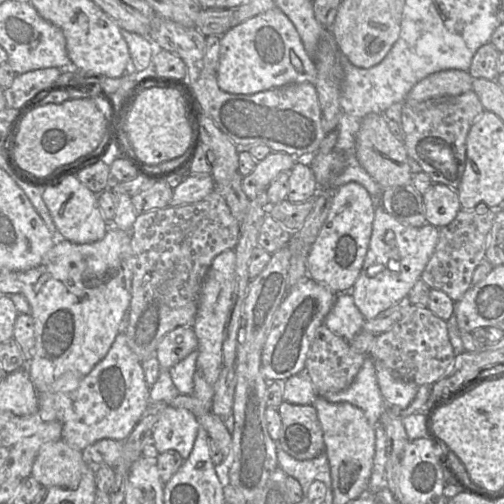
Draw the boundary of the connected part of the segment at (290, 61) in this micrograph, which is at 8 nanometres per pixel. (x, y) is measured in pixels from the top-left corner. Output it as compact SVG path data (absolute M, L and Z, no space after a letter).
M275 7L231 27L222 35L216 77L222 91L250 95L291 83L309 82L314 85L317 70L313 58L305 51L293 23L279 8Z

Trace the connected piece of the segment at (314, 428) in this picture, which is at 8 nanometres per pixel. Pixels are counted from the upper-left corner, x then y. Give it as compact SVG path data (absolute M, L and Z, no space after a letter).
M283 401L277 409L281 417L277 448L282 448L297 460L310 460L324 452L323 431L313 405L298 405Z

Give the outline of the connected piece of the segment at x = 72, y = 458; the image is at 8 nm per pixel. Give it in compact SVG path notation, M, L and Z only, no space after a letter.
M62 439L43 444L33 462L31 475L44 487L57 486L64 489L76 489L91 465L82 451L70 447Z

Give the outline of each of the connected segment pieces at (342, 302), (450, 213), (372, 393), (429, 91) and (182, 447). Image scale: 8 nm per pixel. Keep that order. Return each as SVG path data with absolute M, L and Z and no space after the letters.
M353 287L337 295L336 300L326 315L323 325L332 333L350 341L362 330L366 319L356 307L353 298Z
M432 184L423 194L425 217L429 224L441 228L451 223L462 209L457 190L445 184Z
M366 356L354 381L347 389L319 396L328 402L348 402L358 407L372 427L378 424L387 405L377 383L374 359L370 356Z
M438 71L415 84L405 101L422 102L437 97L457 96L473 89L473 79L469 71Z
M167 406L159 413L152 438L159 454L176 450L187 459L200 427L197 417L192 412L184 408Z

